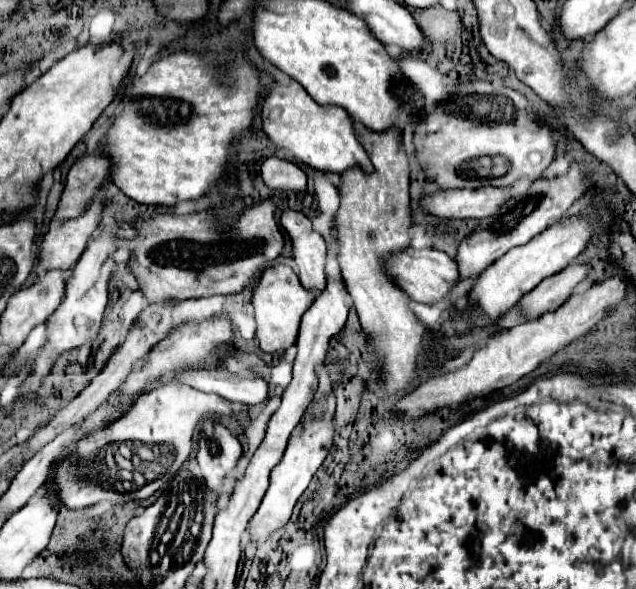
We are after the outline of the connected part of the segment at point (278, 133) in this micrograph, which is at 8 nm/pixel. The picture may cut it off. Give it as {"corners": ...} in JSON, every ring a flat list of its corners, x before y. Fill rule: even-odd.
{"corners":[[276,79,270,87,262,107,262,129,276,147,286,149,296,161,312,169,338,175,354,167,360,167,364,173,374,171,366,149,354,133,354,121,350,115,342,107,318,105,294,79,284,83,282,79]]}

